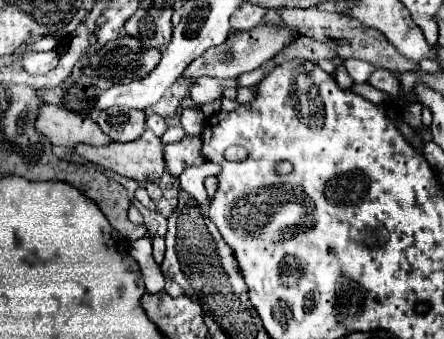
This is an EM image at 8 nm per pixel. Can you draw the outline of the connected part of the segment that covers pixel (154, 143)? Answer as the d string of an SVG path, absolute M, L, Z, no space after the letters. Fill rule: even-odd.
M146 129L142 133L142 137L134 139L134 141L128 141L128 143L108 143L108 145L102 145L102 147L92 147L92 145L76 145L76 153L80 153L84 159L104 167L104 169L110 169L122 177L130 177L130 179L136 179L136 181L150 181L150 179L158 179L162 177L162 173L166 171L164 167L164 155L162 155L162 143L160 143L160 137L156 137L150 129Z

